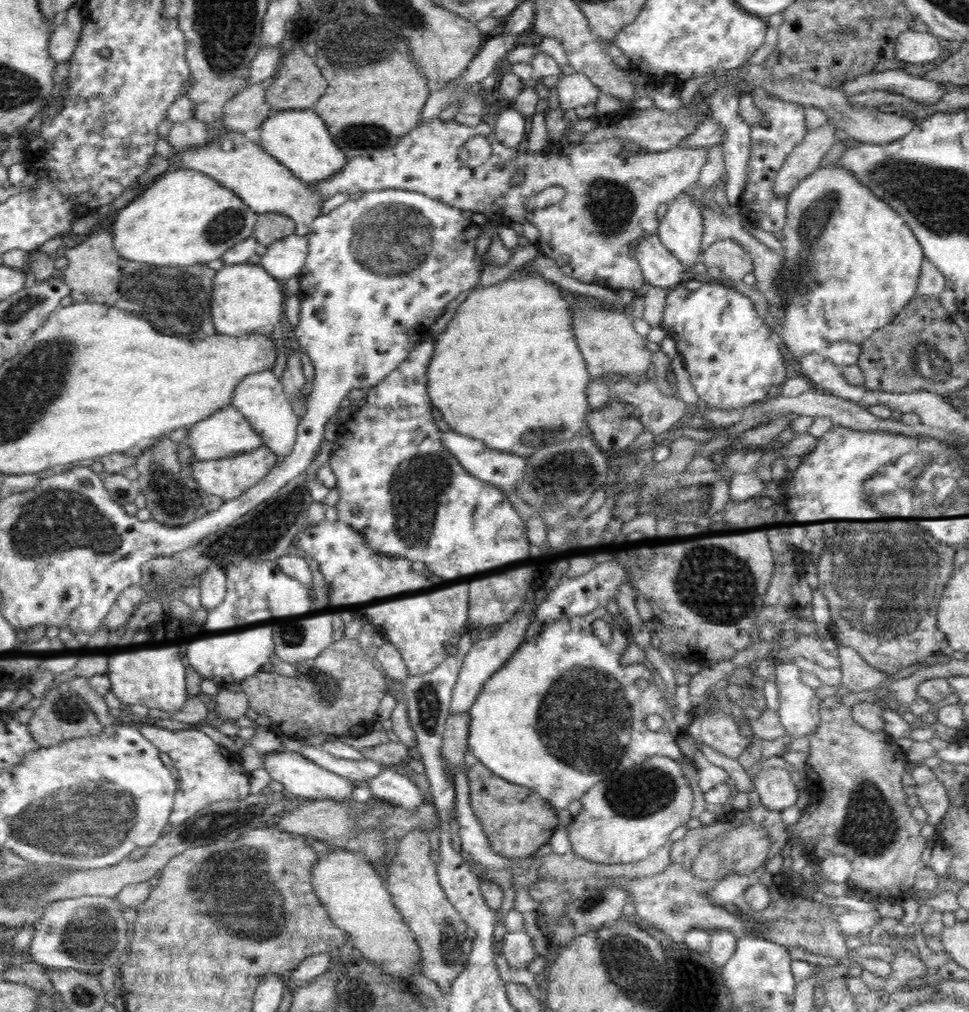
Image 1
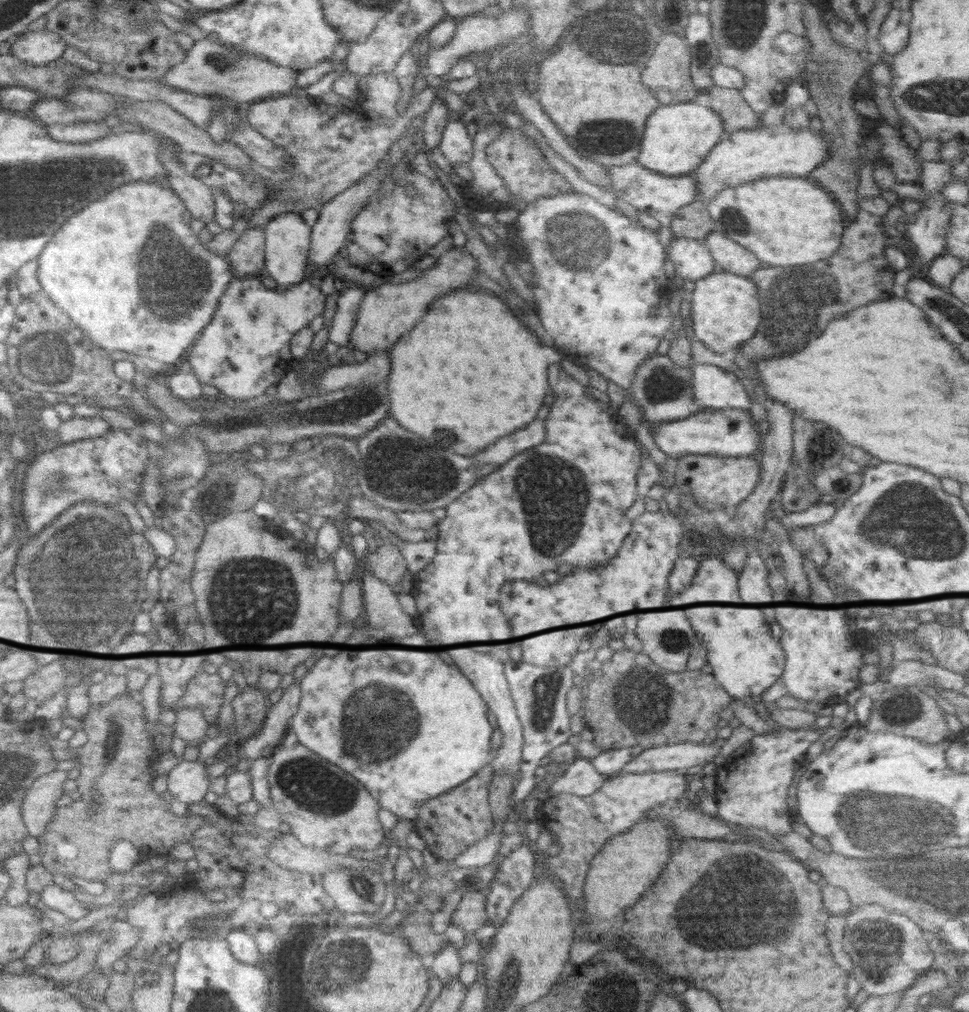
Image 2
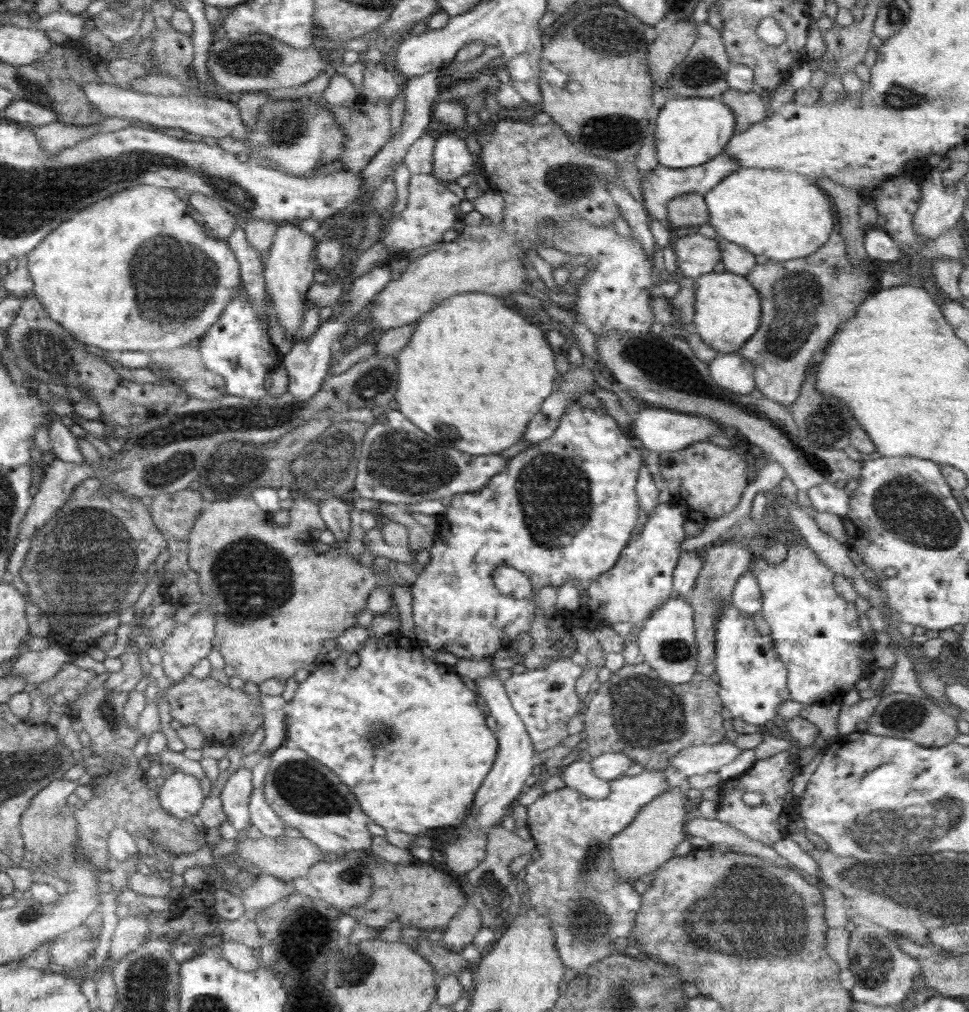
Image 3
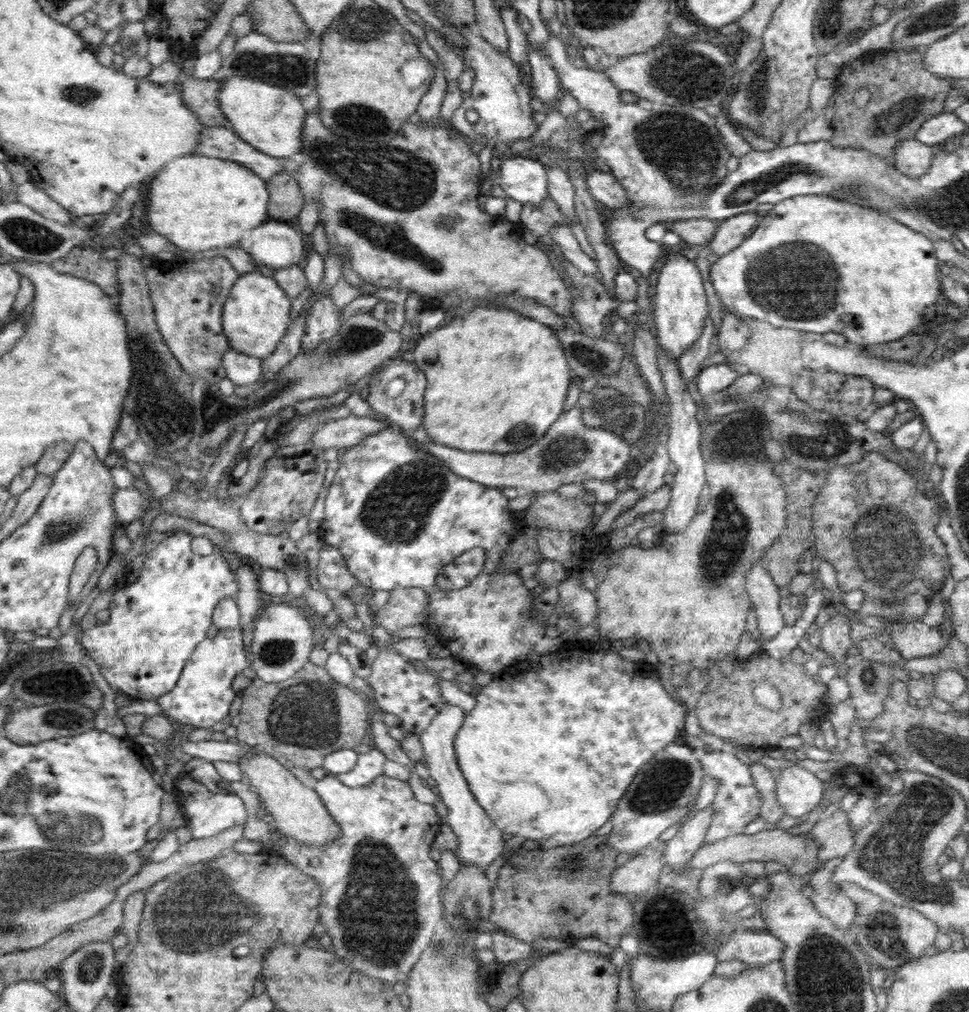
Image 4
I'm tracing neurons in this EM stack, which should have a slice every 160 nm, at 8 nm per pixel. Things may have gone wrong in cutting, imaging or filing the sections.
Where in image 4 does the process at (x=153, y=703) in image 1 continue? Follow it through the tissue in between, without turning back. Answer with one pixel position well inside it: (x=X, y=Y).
(x=153, y=627)

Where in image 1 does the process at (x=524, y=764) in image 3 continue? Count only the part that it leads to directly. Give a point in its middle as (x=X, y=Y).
(x=485, y=657)

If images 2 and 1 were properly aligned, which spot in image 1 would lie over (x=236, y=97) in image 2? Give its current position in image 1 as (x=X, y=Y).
(x=732, y=98)

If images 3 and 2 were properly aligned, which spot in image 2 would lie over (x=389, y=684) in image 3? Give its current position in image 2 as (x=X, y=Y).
(x=389, y=674)

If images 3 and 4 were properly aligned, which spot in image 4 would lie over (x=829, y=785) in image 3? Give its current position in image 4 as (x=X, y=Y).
(x=137, y=784)

